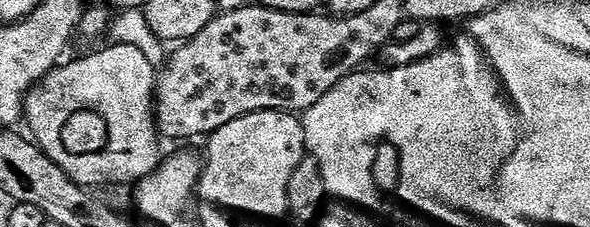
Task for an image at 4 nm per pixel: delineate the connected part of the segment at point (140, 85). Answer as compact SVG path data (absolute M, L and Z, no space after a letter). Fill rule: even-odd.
M114 44L108 47L108 50L87 54L76 62L64 61L36 82L23 100L25 126L27 122L35 145L84 188L103 186L106 182L115 186L122 182L138 183L139 179L155 171L161 161L161 135L155 125L153 105L157 70L135 47Z

